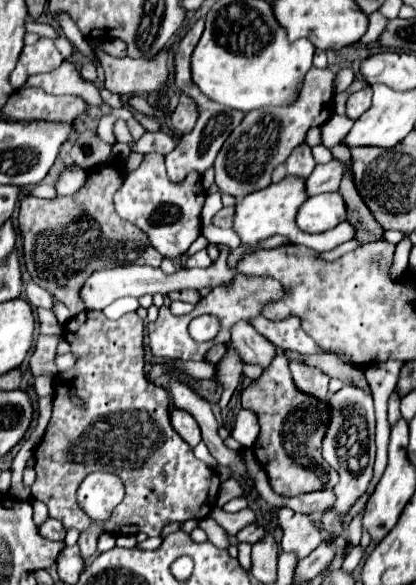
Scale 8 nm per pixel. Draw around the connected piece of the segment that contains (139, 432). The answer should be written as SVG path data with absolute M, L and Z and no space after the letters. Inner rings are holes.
M86 311L84 321L76 331L76 317L64 325L64 337L72 347L72 355L76 363L72 369L58 373L54 377L54 409L48 429L34 451L34 469L36 481L32 485L32 497L48 505L50 517L58 519L66 529L86 529L92 525L90 517L78 509L76 489L82 479L100 469L114 469L126 485L124 501L114 509L110 521L106 523L106 531L112 535L136 535L146 533L148 537L158 537L168 523L186 521L186 519L204 519L212 513L220 489L220 479L214 469L198 461L192 453L192 447L174 431L168 419L170 397L166 389L150 385L146 381L144 371L144 323L136 313L126 313L118 321L110 321L102 311ZM72 397L78 397L84 407L72 403ZM116 429L126 429L128 441L122 439L122 447L116 441L102 443L106 435L112 435Z

